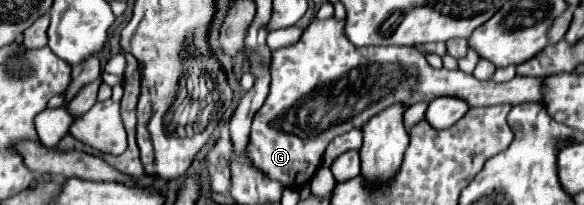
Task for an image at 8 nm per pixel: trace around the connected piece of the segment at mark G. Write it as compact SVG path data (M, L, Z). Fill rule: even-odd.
M336 17L310 23L304 29L298 43L272 51L270 77L272 77L270 93L264 105L256 111L254 121L252 121L248 155L254 161L254 165L260 171L264 171L270 179L280 181L284 187L292 187L292 189L298 189L300 185L312 179L312 175L322 163L324 149L334 137L348 133L354 127L360 129L372 115L378 115L392 103L412 105L418 101L432 101L442 95L462 97L470 103L470 107L484 107L484 105L498 105L498 103L518 105L524 101L542 103L542 83L534 77L516 75L508 83L478 81L474 75L466 75L462 71L432 69L426 57L416 47L394 47L394 45L354 47L344 35L344 21L338 21Z

